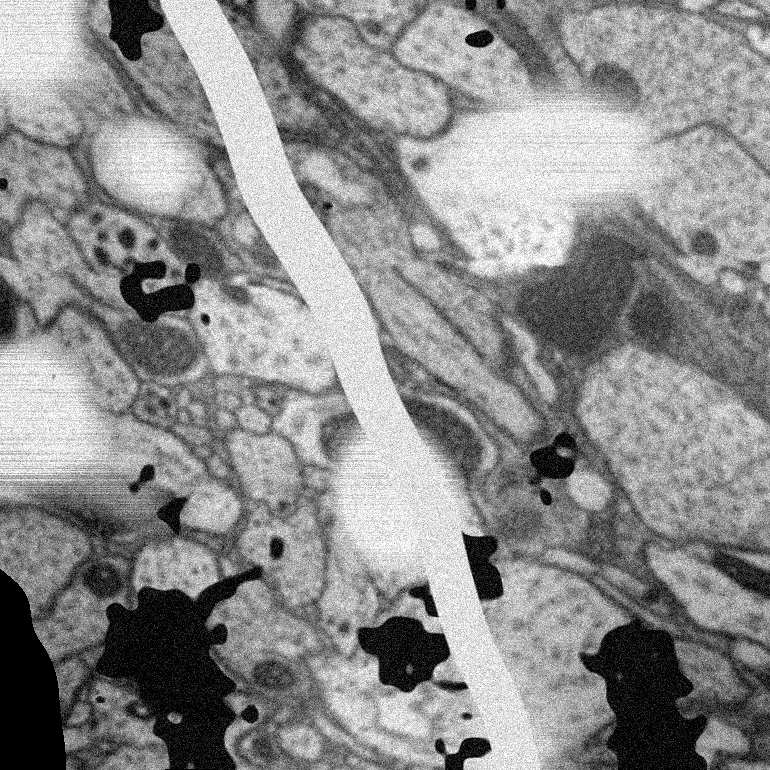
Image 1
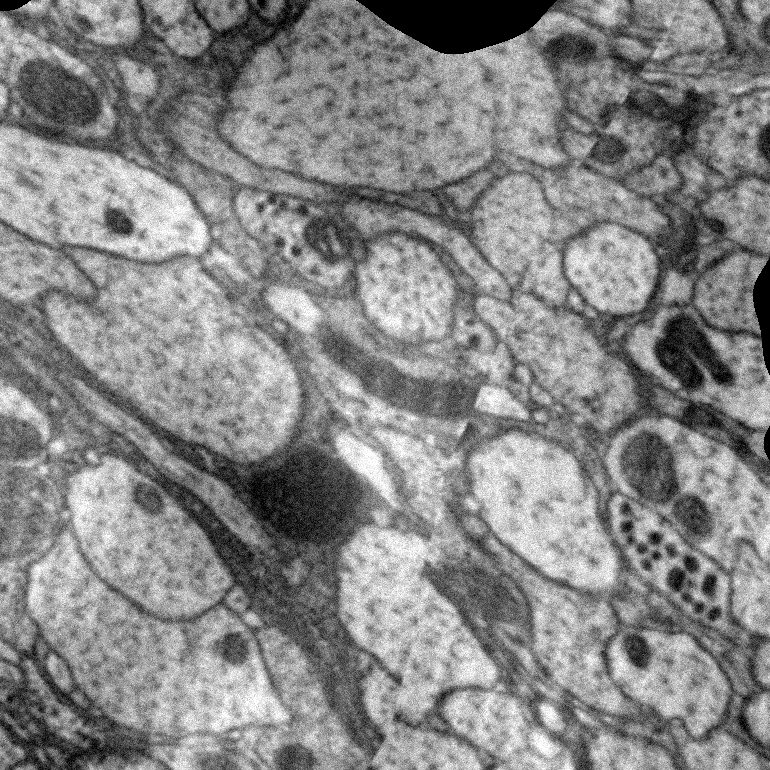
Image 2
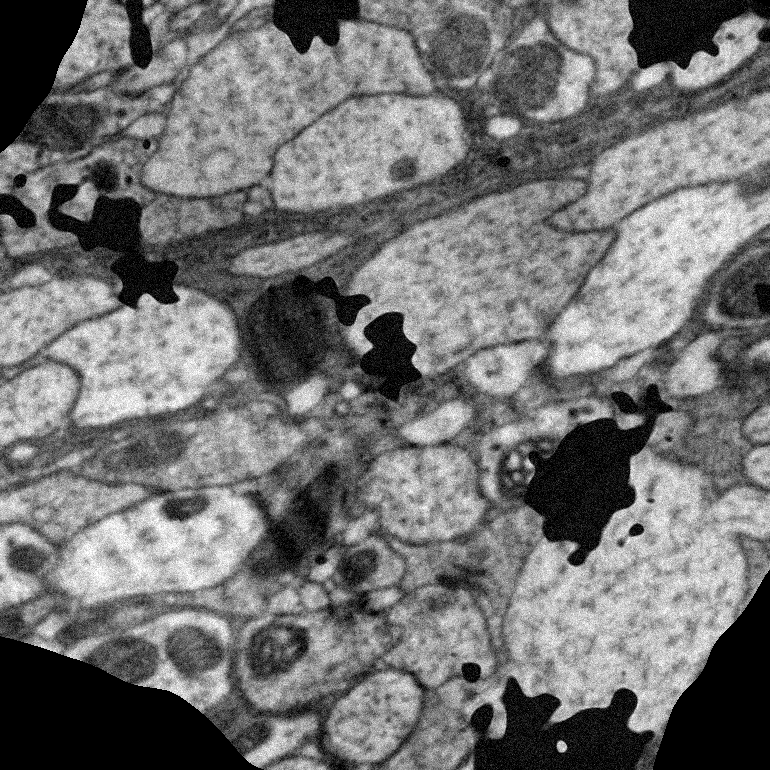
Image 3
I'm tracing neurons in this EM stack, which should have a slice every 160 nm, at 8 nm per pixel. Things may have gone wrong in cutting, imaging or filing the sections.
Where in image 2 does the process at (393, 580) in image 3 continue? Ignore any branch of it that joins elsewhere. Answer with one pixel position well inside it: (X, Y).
(498, 362)

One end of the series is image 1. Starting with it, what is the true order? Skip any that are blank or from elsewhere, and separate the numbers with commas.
1, 2, 3

